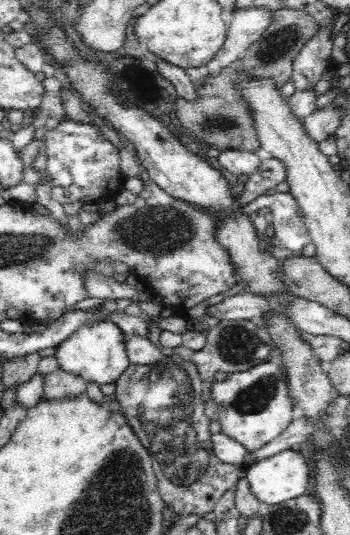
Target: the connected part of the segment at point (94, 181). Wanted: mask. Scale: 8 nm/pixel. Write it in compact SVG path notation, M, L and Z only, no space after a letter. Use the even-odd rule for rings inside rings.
M62 120L56 128L44 136L47 167L41 175L52 190L51 197L60 204L80 202L82 198L98 200L107 192L117 193L123 186L120 147L110 143L102 131L94 125Z

